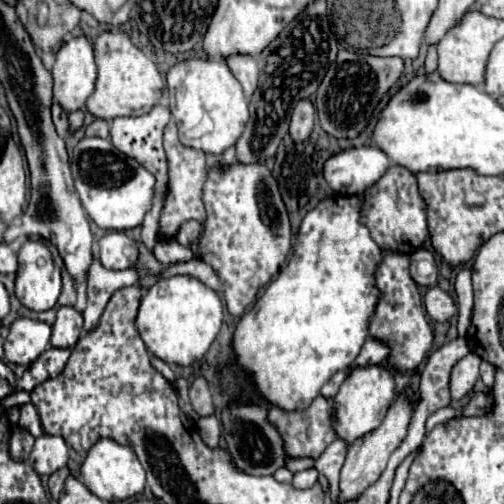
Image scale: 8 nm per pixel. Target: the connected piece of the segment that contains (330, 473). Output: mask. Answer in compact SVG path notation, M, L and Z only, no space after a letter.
M335 440L333 446L329 446L329 452L323 452L317 460L315 460L315 470L323 476L327 476L329 484L331 484L331 498L337 498L337 484L339 484L339 470L345 462L345 454L347 454L347 444L343 440Z

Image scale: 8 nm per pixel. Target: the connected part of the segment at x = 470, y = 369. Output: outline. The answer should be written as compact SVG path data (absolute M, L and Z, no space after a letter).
M469 352L453 366L451 380L449 380L449 390L453 400L461 400L473 388L475 380L479 378L479 364L481 364L481 358Z

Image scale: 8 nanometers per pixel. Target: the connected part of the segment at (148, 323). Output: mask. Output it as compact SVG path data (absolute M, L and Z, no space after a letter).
M173 276L153 284L141 298L137 330L147 350L167 364L189 366L201 360L223 324L223 302L215 290L191 276Z

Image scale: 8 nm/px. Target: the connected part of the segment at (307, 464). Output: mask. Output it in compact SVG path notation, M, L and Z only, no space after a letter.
M295 458L295 460L289 460L287 462L287 470L289 472L301 472L305 468L313 468L313 460L311 458Z

